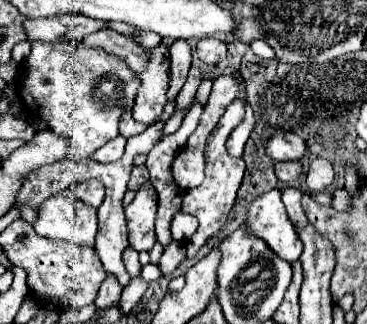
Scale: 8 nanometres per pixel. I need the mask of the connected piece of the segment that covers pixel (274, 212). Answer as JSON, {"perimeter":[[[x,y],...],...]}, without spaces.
{"perimeter":[[[273,189],[257,197],[249,205],[245,223],[251,233],[263,237],[267,245],[285,261],[293,263],[301,257],[303,245],[293,231],[293,223],[281,201],[281,189]]]}

